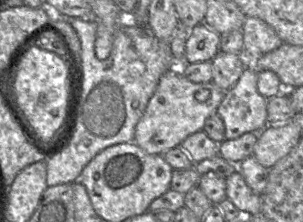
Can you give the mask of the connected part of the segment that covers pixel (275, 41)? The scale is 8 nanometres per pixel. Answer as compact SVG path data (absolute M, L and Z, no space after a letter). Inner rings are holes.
M247 17L242 26L243 49L251 55L263 55L278 49L283 41L274 29L264 21Z

